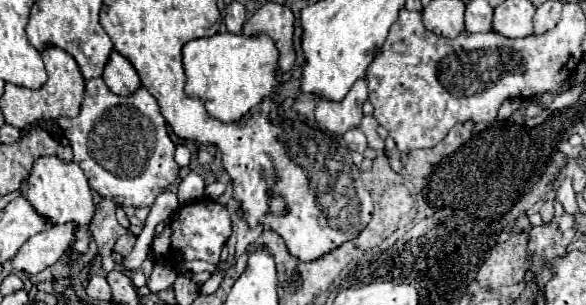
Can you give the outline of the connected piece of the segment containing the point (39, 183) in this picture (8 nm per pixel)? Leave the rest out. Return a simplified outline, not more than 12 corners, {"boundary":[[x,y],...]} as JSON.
{"boundary":[[40,158],[26,200],[52,226],[74,224],[70,264],[90,246],[92,188],[74,162]]}

